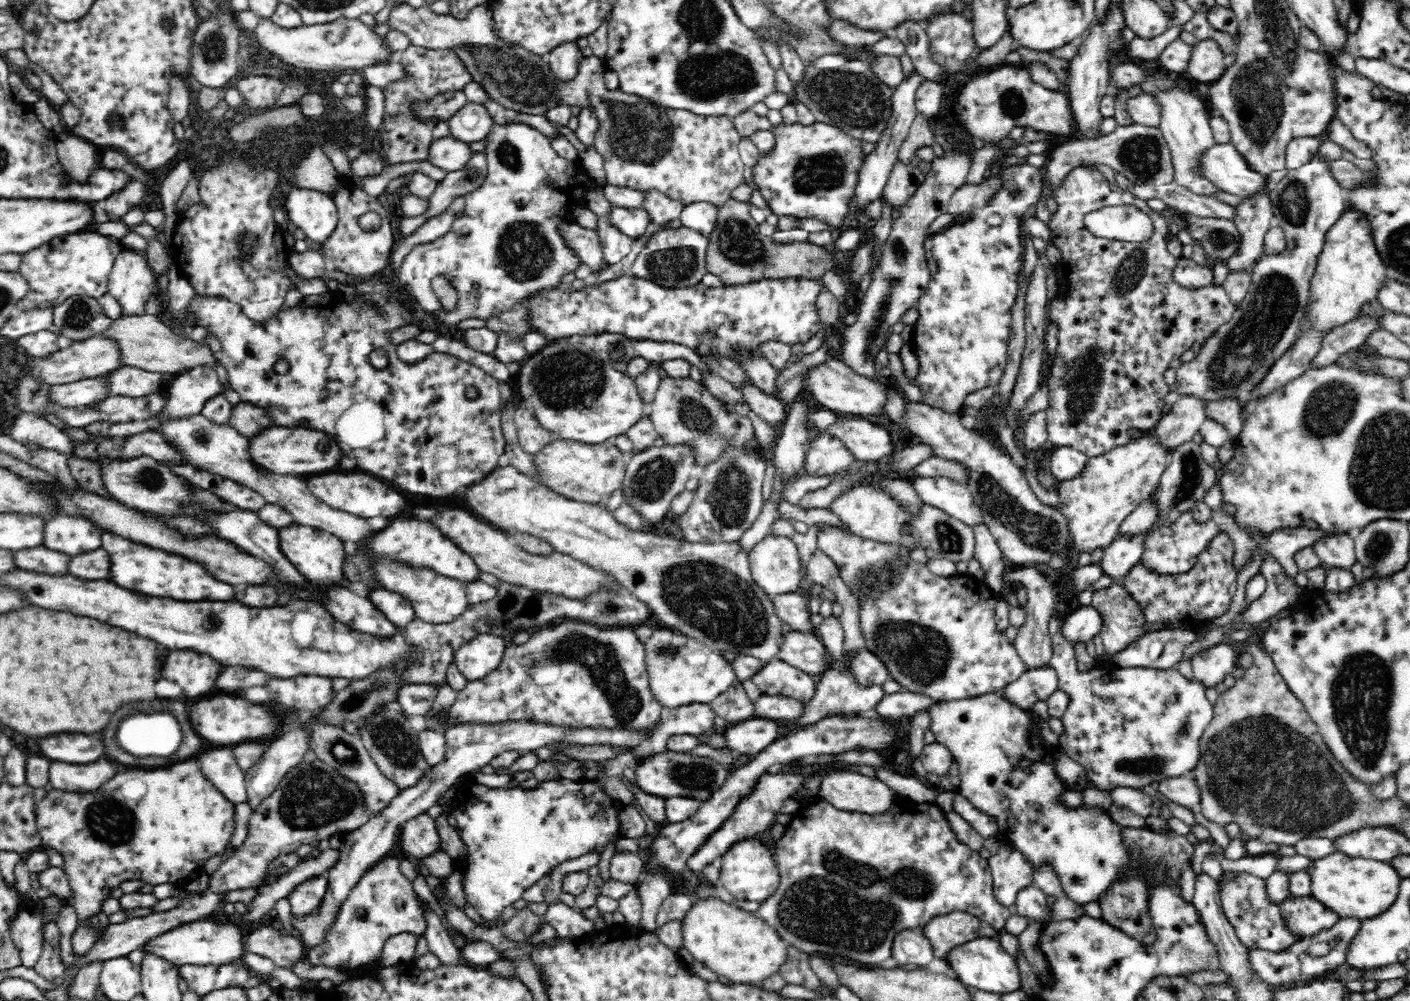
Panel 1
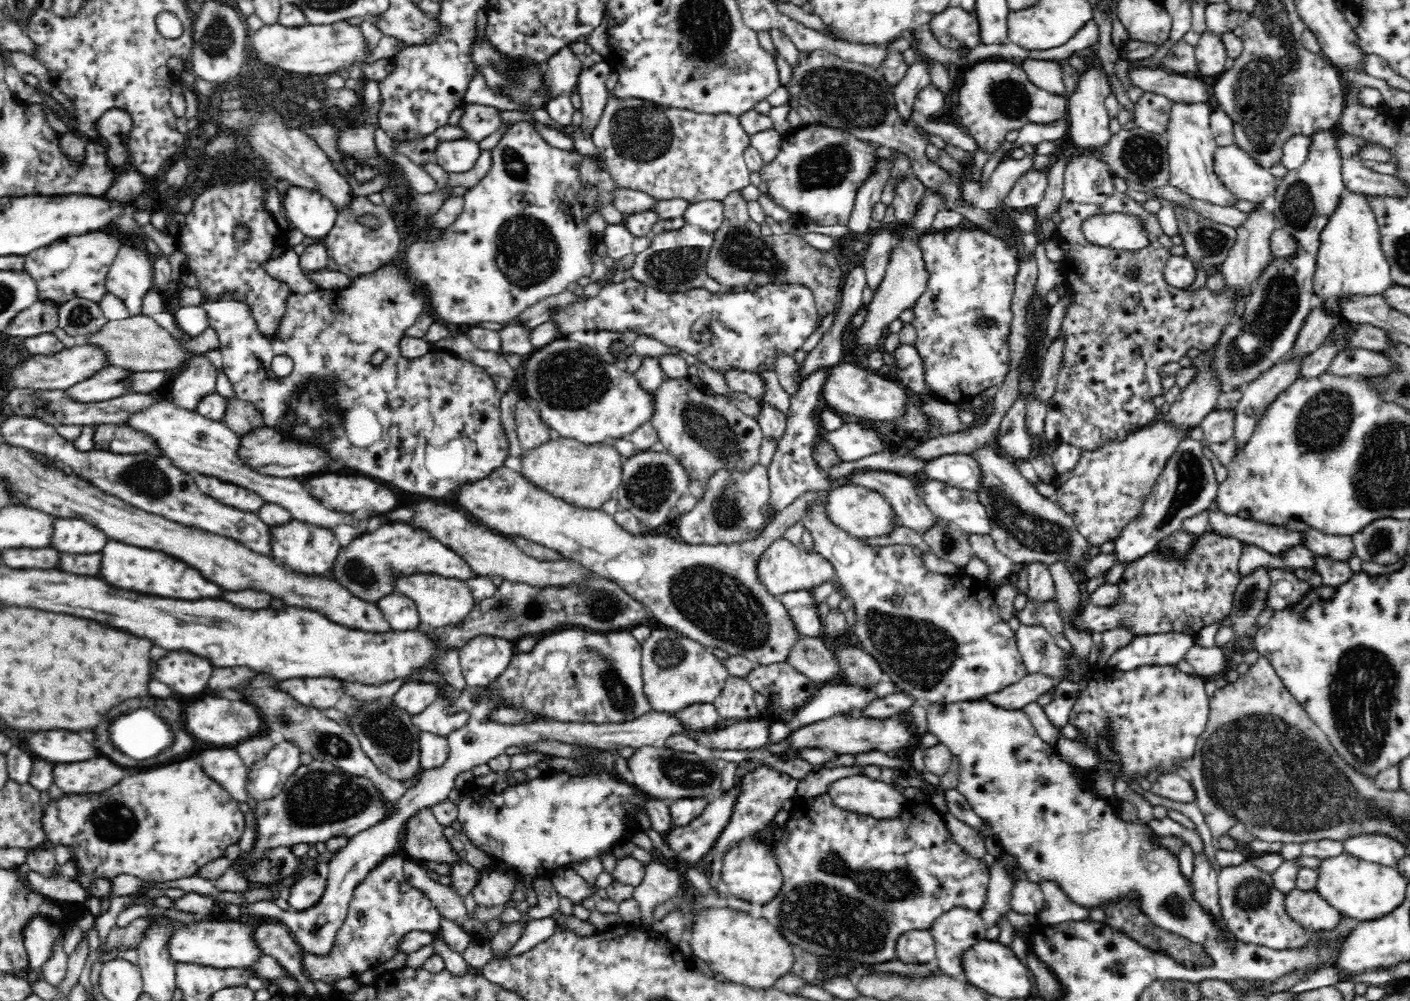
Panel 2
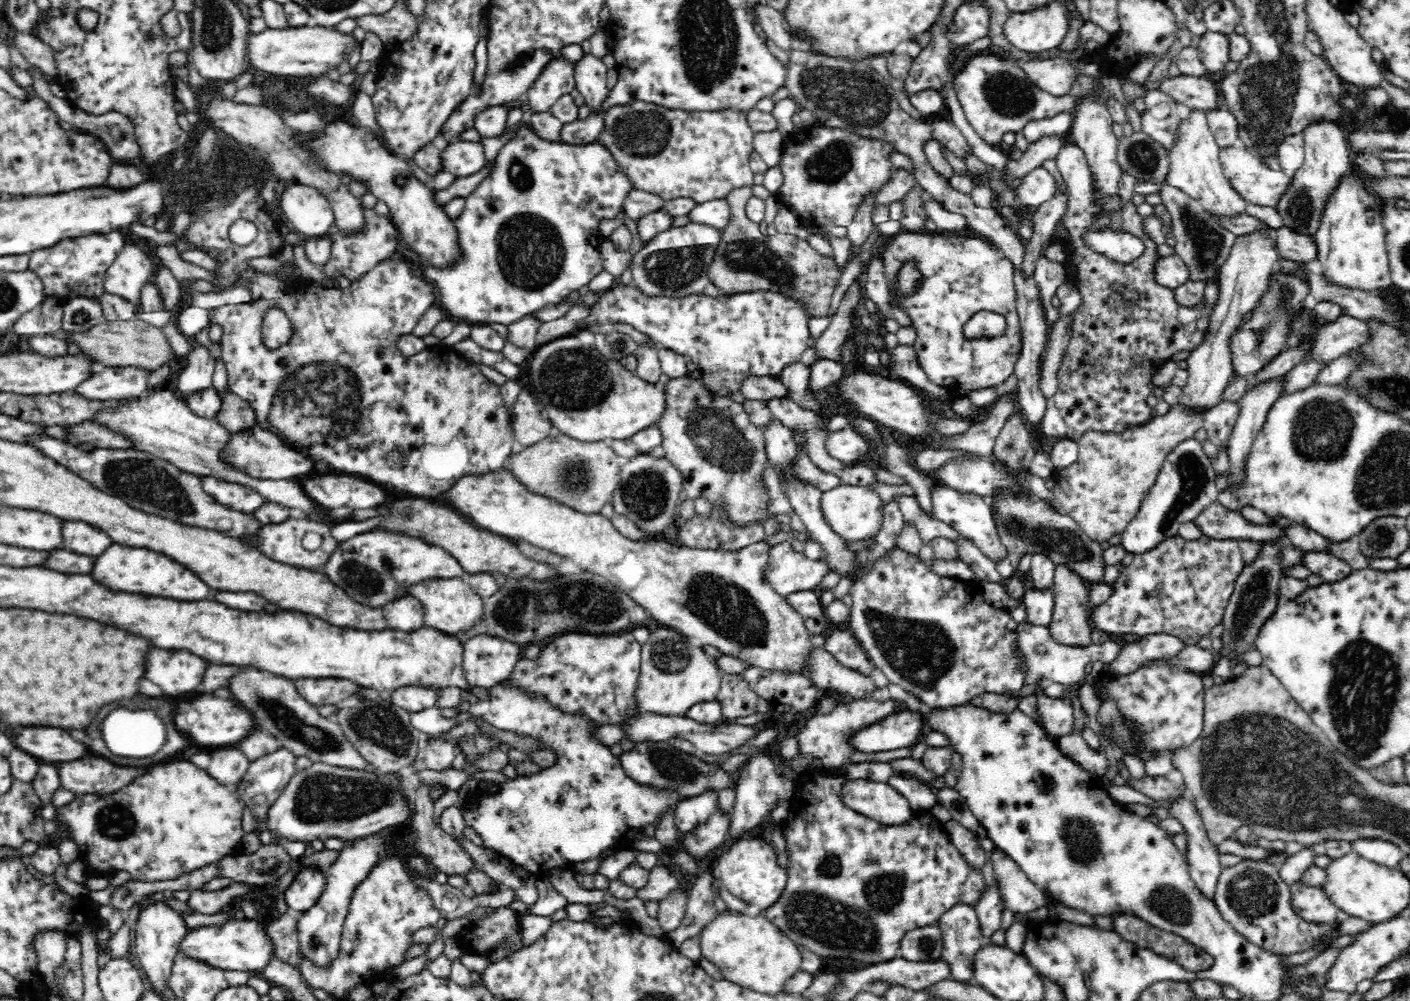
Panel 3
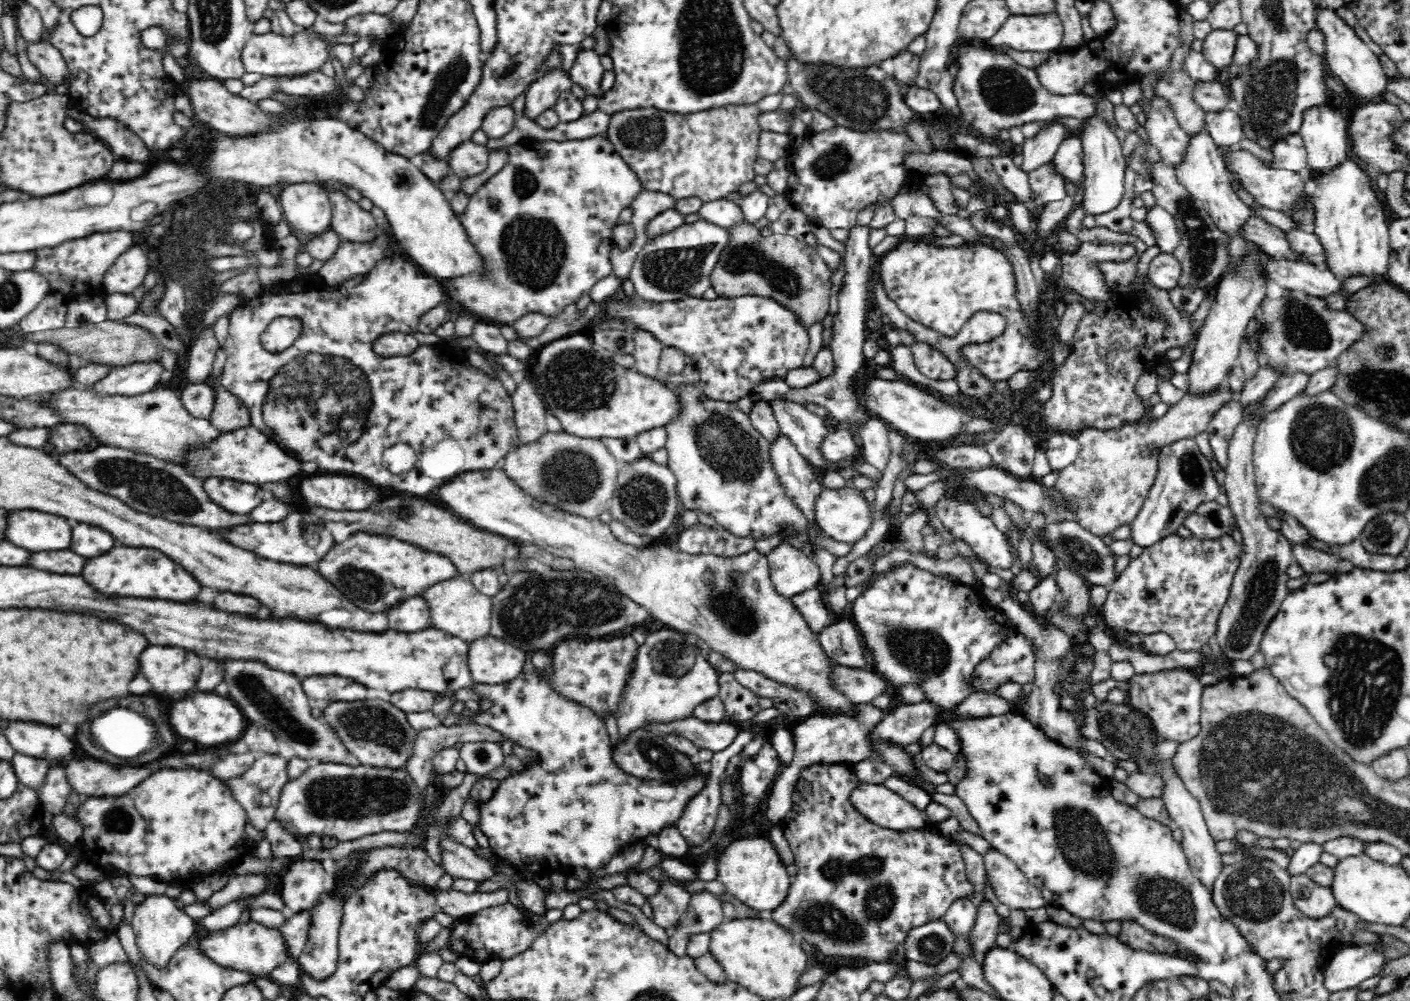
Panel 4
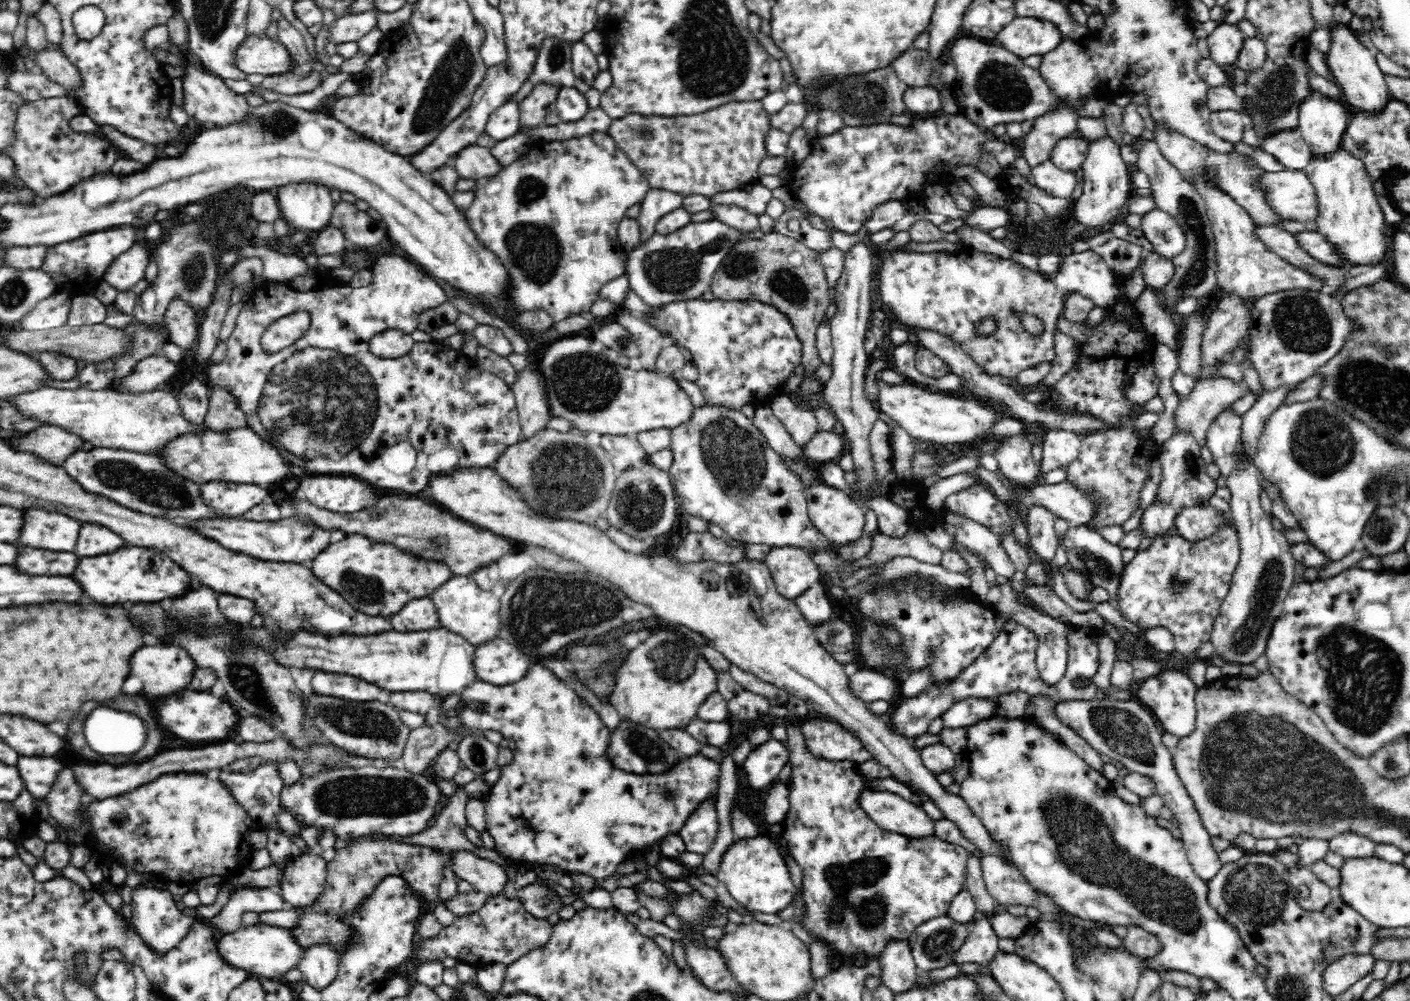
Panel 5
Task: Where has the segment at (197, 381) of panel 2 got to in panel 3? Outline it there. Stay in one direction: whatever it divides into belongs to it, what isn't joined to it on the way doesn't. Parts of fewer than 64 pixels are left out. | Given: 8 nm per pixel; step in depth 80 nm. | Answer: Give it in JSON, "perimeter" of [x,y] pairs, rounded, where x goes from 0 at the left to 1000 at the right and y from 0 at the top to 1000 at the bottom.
{"perimeter":[[[140,343],[131,357],[132,366],[127,375],[126,386],[125,386],[125,392],[129,402],[143,390],[152,387],[151,376],[152,364],[155,362],[148,348]]]}

